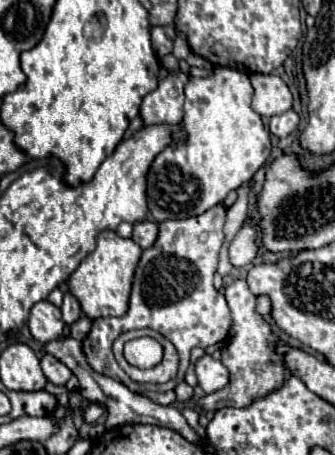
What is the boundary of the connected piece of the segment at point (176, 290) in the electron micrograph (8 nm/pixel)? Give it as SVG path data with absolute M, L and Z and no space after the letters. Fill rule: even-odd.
M218 203L202 215L188 217L188 219L168 219L158 225L156 243L150 249L142 251L142 257L134 275L128 313L120 319L102 319L102 317L96 319L92 323L90 335L84 339L84 353L88 361L92 361L92 367L98 373L124 383L128 389L136 393L168 391L184 381L184 373L190 365L192 347L206 349L208 345L216 345L226 339L228 305L224 295L216 295L216 289L212 285L214 273L218 269L220 247L224 243L226 211L228 207L224 203ZM140 327L156 329L176 345L180 355L180 369L178 369L178 375L168 383L162 383L162 385L136 383L116 363L114 355L110 355L110 345L122 331L140 329Z

